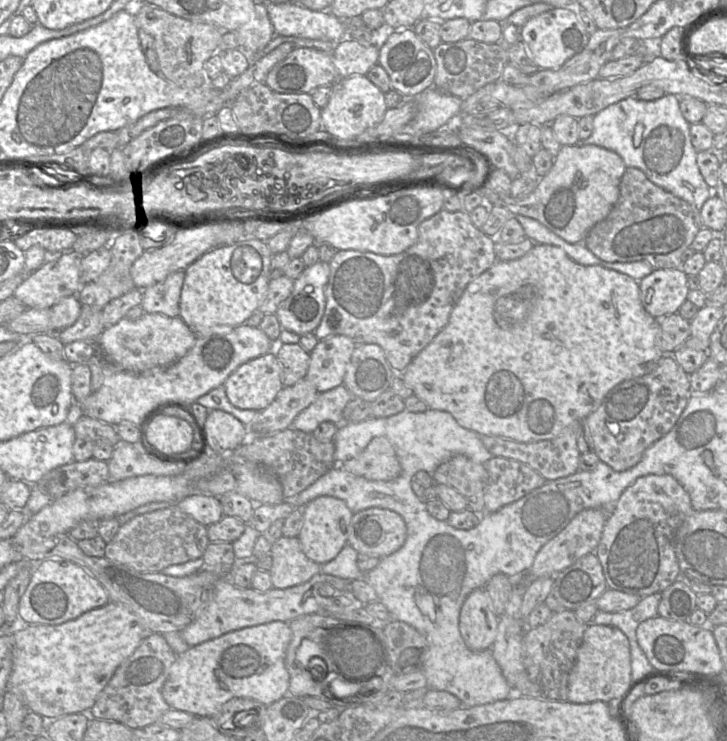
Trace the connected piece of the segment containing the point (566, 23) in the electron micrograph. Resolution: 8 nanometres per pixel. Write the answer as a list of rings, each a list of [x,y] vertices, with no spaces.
[[[567,7],[551,8],[530,19],[520,28],[520,39],[540,69],[559,69],[567,60],[580,53],[590,35],[574,11]]]

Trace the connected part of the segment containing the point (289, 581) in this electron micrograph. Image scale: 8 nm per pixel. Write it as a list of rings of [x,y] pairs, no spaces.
[[[280,537],[272,544],[271,555],[273,564],[269,573],[274,588],[297,586],[321,573],[322,565],[305,555],[298,537]]]

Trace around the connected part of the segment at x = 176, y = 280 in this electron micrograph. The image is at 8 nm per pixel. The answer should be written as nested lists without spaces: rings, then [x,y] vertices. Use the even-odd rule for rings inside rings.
[[[179,270],[168,275],[143,291],[141,307],[145,313],[160,313],[168,317],[180,315],[180,294],[184,283],[185,271]]]

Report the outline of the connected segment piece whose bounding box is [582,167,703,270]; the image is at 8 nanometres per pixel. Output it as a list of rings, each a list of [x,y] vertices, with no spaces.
[[[627,167],[617,203],[582,243],[606,262],[647,261],[654,270],[676,269],[682,267],[684,252],[702,228],[699,209],[655,185],[640,169]]]

